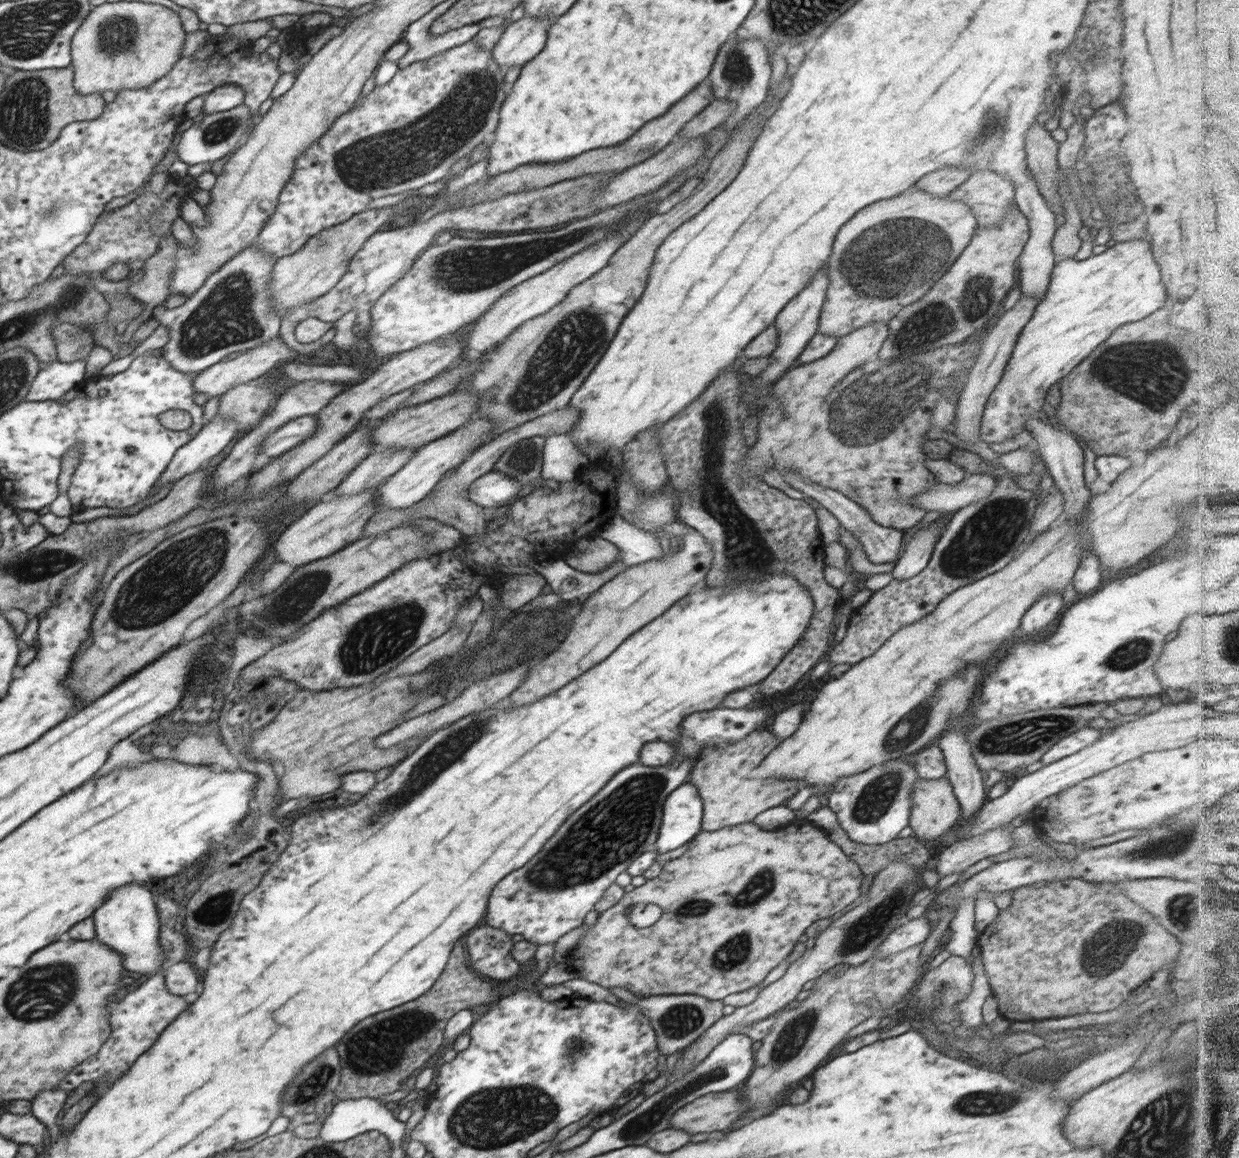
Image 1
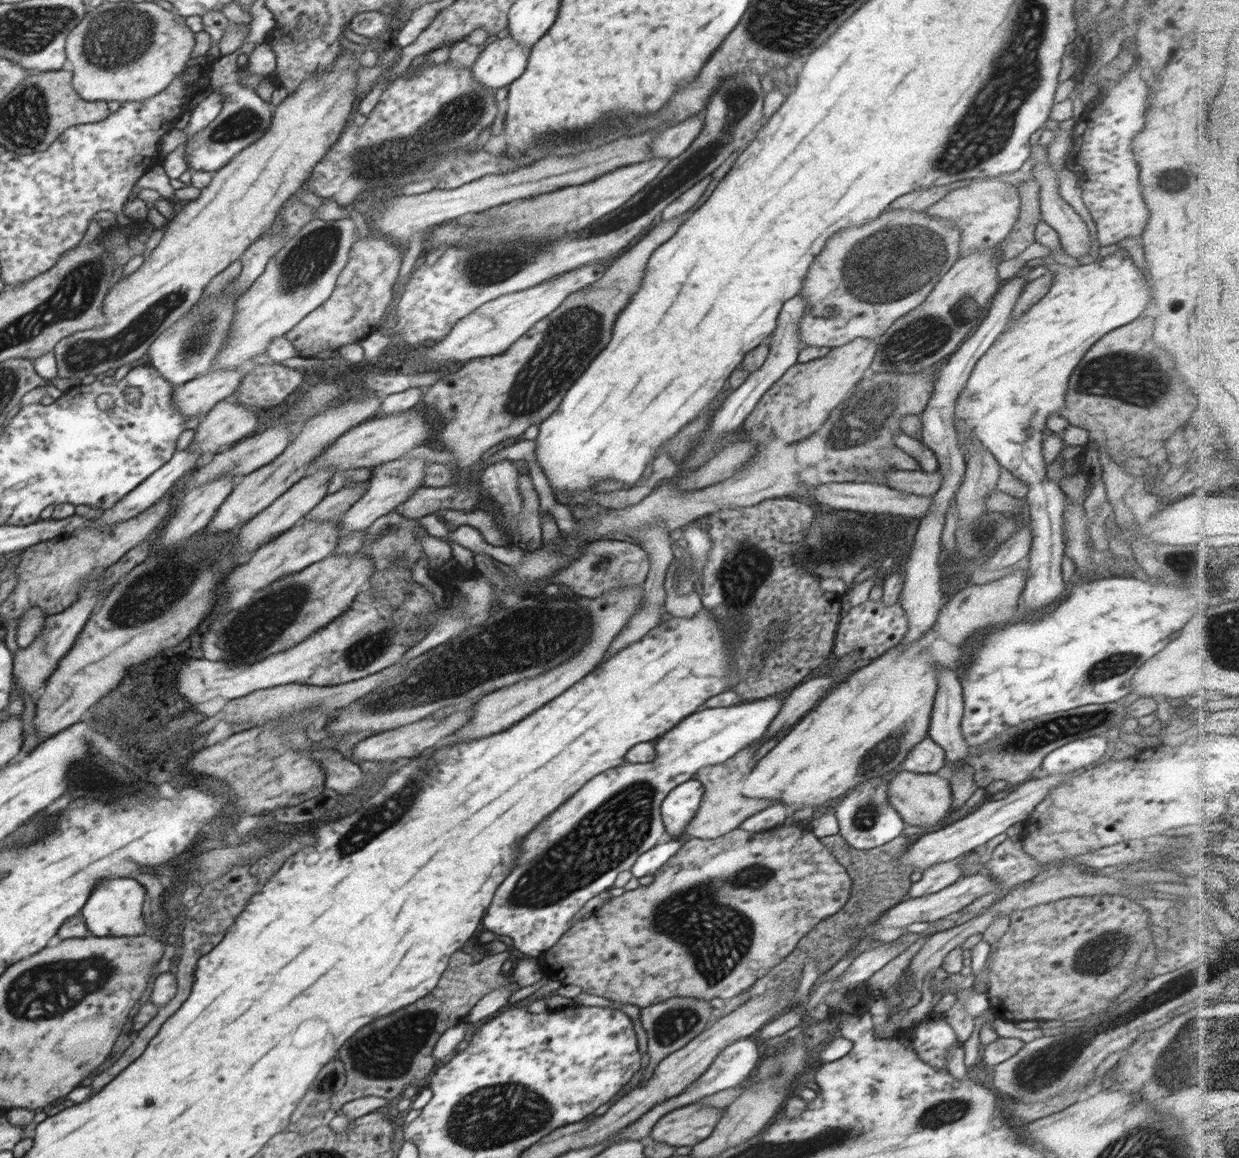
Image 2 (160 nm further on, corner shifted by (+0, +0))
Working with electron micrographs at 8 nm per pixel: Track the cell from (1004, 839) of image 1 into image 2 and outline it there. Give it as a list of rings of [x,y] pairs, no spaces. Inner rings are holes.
[[[963,854],[950,862],[941,862],[924,870],[922,878],[910,885],[904,900],[934,894],[948,885],[954,884],[963,876],[961,874],[961,862],[965,857]]]

